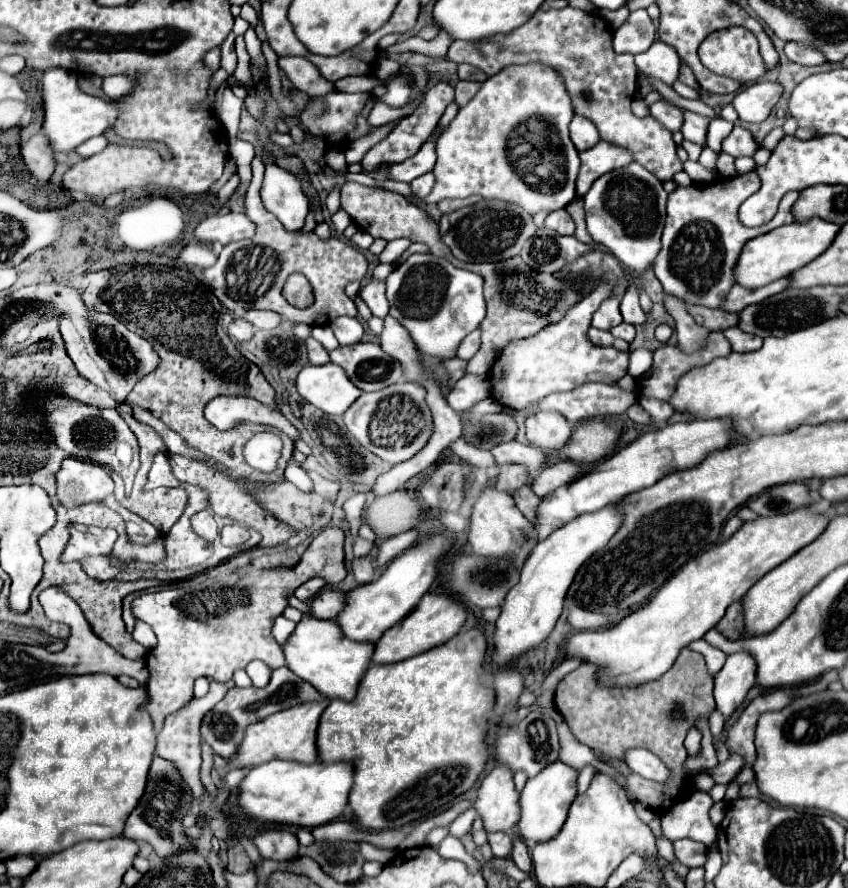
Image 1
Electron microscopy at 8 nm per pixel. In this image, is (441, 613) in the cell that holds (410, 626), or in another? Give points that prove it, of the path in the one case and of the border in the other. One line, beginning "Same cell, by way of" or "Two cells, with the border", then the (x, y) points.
Same cell, by way of (437, 620)

